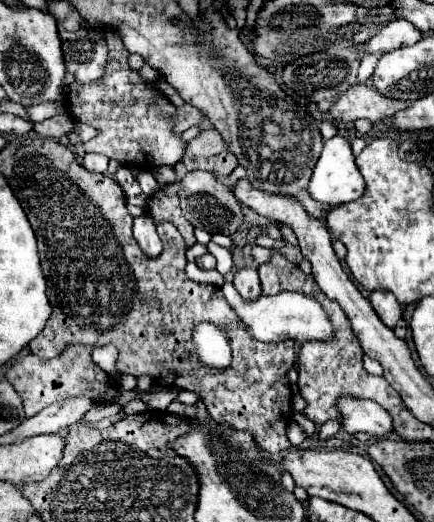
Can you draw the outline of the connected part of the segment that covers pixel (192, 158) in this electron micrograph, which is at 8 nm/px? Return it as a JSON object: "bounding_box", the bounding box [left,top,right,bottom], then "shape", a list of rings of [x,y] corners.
{"bounding_box":[175,129,237,179],"shape":[[[207,129],[185,145],[185,153],[175,165],[175,173],[177,179],[195,169],[209,169],[221,175],[229,175],[237,165],[237,159],[227,153],[221,135],[217,135],[215,129]]]}

